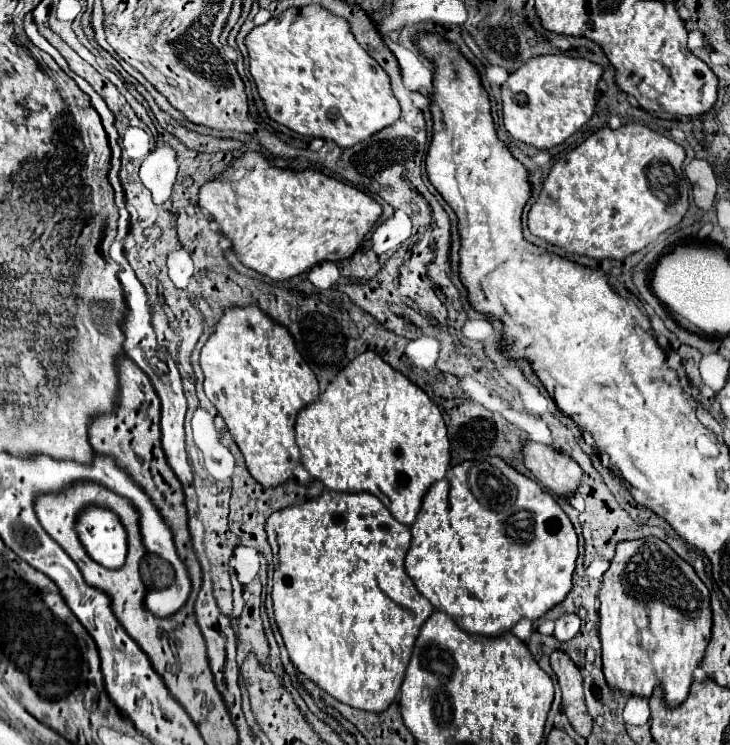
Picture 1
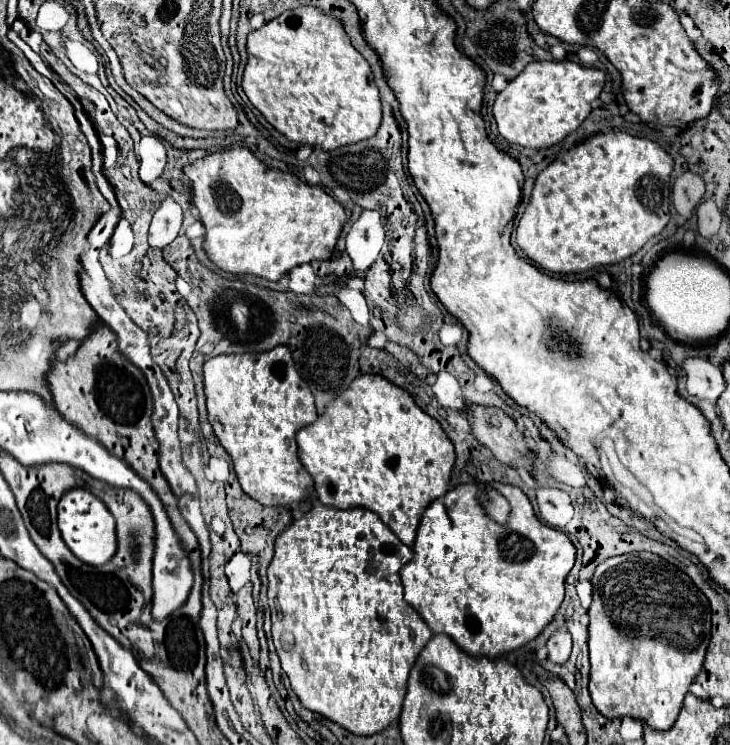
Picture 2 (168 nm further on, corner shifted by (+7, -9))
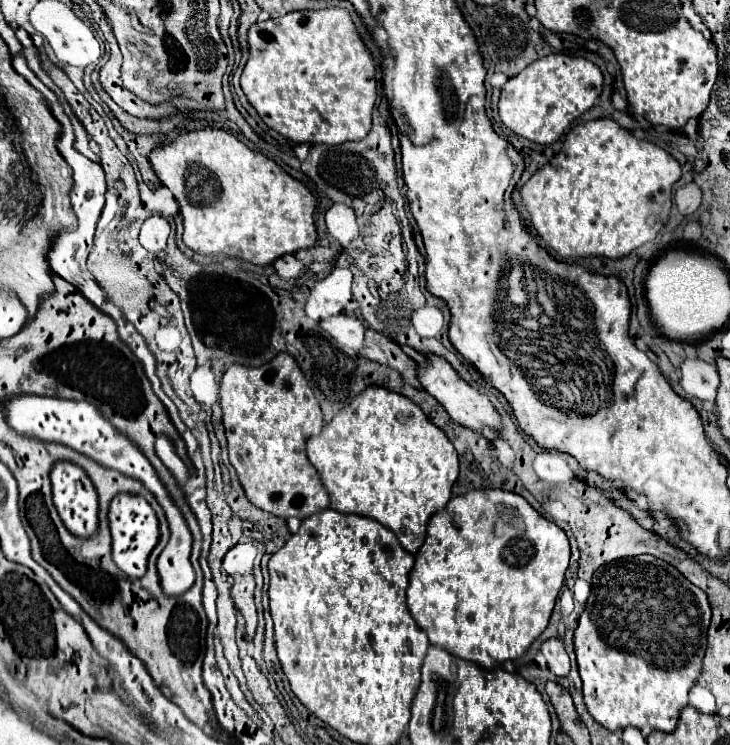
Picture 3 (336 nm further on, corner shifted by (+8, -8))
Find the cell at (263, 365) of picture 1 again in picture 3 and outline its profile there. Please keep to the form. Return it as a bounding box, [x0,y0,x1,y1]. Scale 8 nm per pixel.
[220,354,330,520]

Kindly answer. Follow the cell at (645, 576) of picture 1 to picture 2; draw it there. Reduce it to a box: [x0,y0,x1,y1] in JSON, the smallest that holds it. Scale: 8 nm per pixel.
[589,553,711,729]

